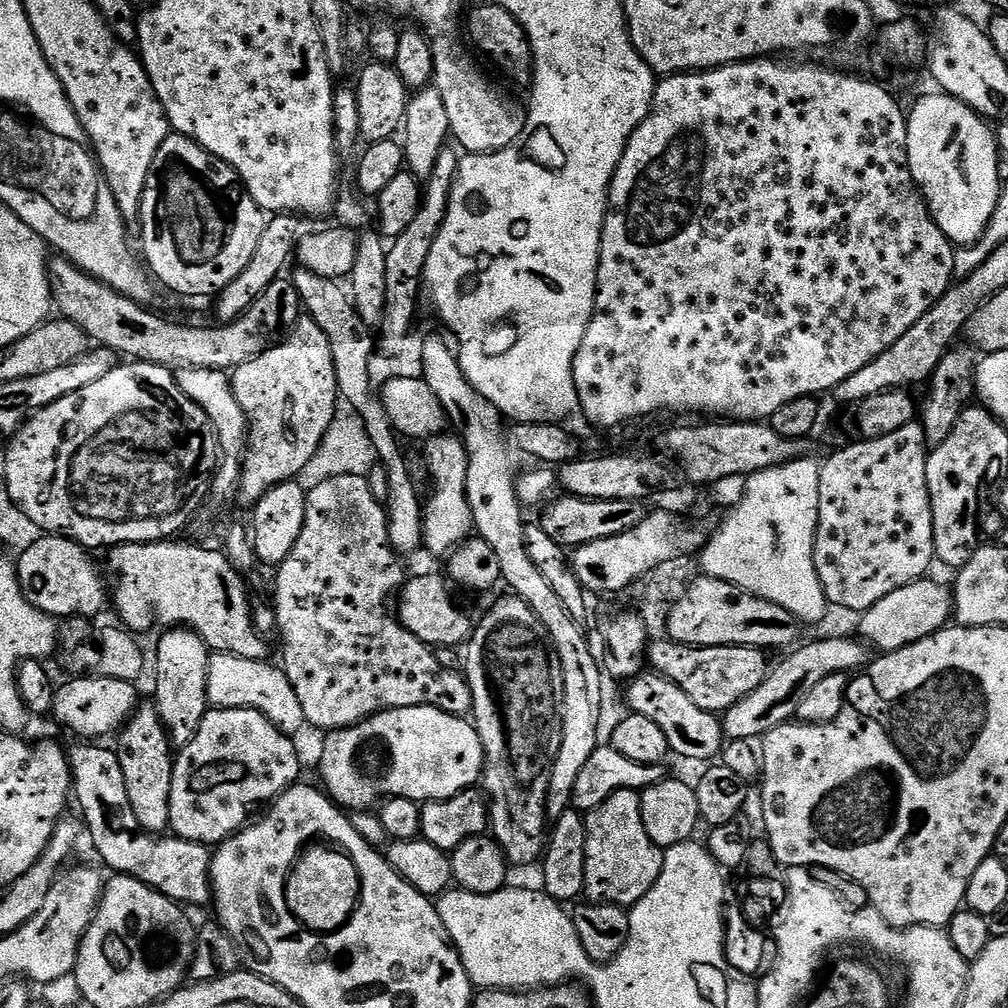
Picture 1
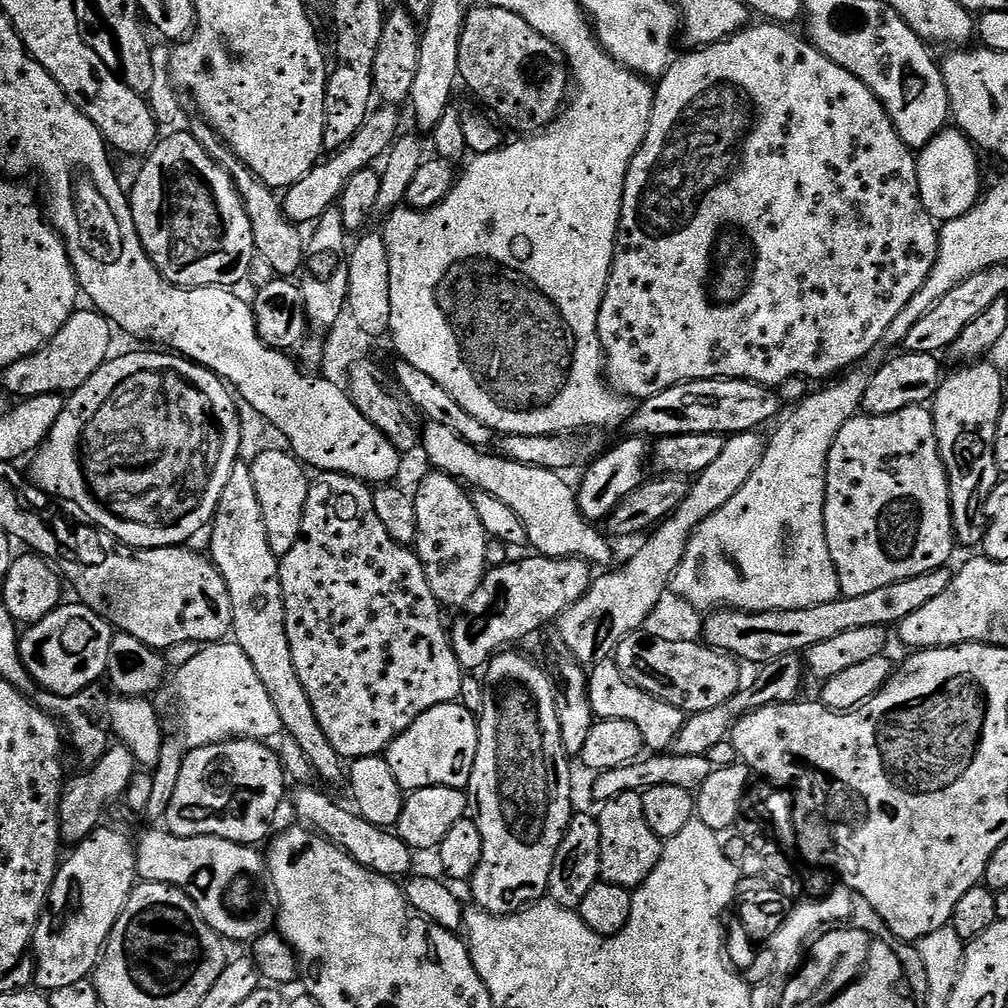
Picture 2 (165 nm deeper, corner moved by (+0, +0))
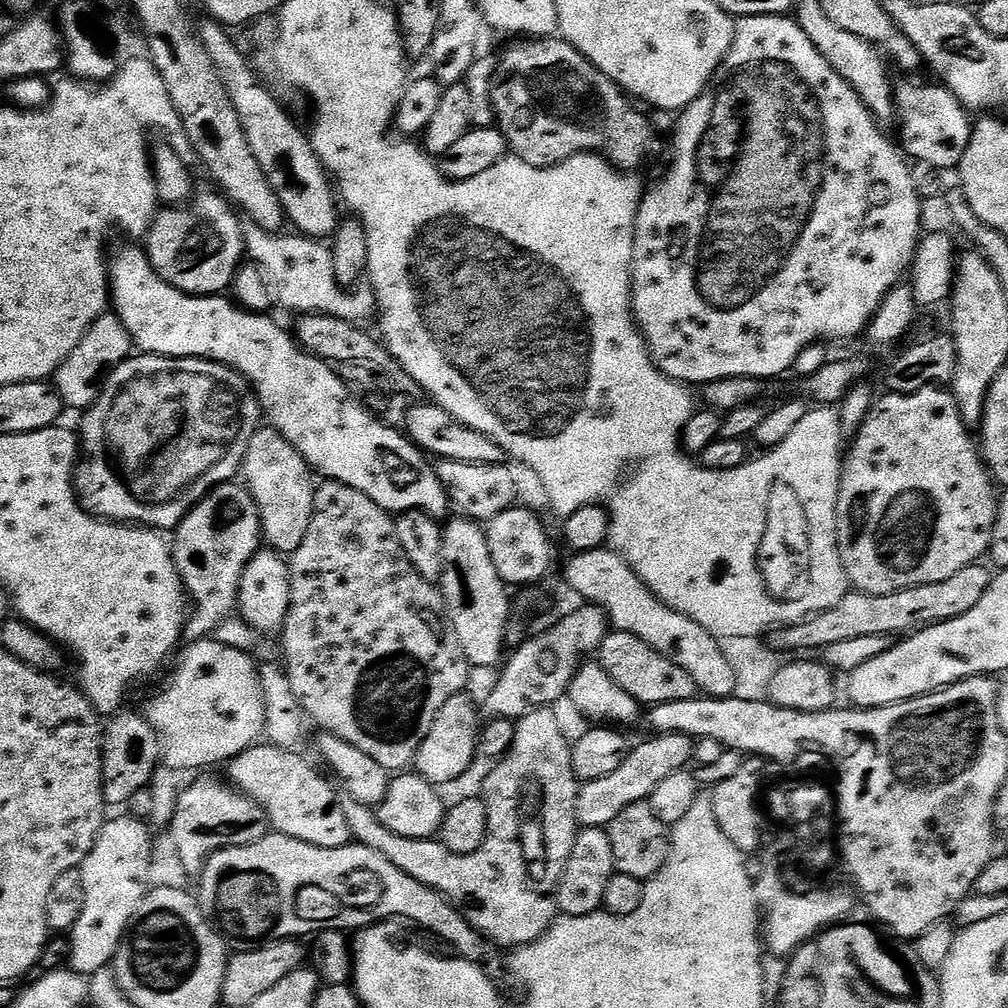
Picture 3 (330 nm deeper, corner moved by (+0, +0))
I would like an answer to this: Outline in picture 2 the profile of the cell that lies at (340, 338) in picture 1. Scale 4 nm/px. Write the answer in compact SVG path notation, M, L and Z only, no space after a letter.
M197 122L190 128L191 134L204 147L206 154L214 158L214 162L221 164L230 174L242 202L246 206L246 218L250 218L251 230L254 233L254 242L257 255L263 263L269 265L273 273L280 278L295 277L304 265L304 249L306 238L297 225L288 219L284 213L284 205L281 197L273 189L270 189L261 182L255 174L248 169L244 163L236 157L228 148L228 145L221 140L209 124Z

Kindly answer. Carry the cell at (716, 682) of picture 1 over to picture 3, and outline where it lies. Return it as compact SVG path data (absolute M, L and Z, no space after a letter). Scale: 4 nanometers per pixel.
M609 631L598 649L598 663L626 694L630 694L642 706L665 704L666 702L682 702L698 695L694 678L686 674L686 670L674 666L670 658L662 658L658 650L650 650L642 638L634 638L634 634Z

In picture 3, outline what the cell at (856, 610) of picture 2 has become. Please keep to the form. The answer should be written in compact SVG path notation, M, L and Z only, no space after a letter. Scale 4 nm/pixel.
M977 562L958 570L954 578L946 578L946 582L923 584L913 588L903 588L894 594L866 594L849 590L834 606L825 612L801 620L798 624L785 624L771 629L767 633L766 643L769 648L781 654L802 654L806 648L823 650L826 646L834 646L834 642L842 642L849 638L863 638L869 634L882 634L893 638L903 637L930 624L940 624L943 620L953 620L978 603L978 598L986 594L990 572Z

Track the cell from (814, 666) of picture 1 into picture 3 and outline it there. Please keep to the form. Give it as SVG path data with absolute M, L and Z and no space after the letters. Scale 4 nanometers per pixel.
M665 732L649 737L649 740L642 741L637 748L635 745L629 751L618 770L606 774L606 778L586 780L579 785L576 794L576 822L580 828L607 829L608 824L614 822L622 810L626 810L626 806L645 803L654 794L654 786L658 786L658 782L689 767L694 743L691 736Z

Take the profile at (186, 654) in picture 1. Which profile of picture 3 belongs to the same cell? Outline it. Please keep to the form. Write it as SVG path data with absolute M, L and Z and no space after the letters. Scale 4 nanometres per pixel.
M131 814L109 819L101 836L94 842L90 854L78 869L80 888L84 891L84 905L72 928L73 972L85 978L109 967L116 959L116 951L127 932L138 906L142 906L150 891L148 879L152 876L153 829L145 821Z

